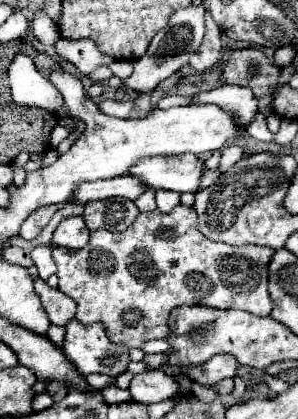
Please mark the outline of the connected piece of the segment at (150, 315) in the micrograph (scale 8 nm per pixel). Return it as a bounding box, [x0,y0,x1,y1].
[52,204,274,348]

